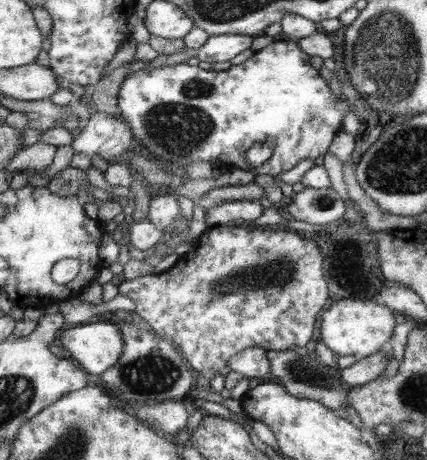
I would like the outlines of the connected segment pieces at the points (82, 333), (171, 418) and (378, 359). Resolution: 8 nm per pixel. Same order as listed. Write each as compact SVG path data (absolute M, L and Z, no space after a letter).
M91 322L62 331L63 347L72 360L89 374L102 374L124 354L125 341L119 324Z
M178 400L164 401L152 406L141 405L135 412L135 416L140 420L145 420L150 428L169 435L176 435L181 431L190 416L190 411Z
M380 350L374 355L357 358L354 364L337 371L346 384L357 387L382 375L386 368L386 363L385 351Z

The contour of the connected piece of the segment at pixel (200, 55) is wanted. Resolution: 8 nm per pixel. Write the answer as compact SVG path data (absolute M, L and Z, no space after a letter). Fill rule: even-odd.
M210 35L208 41L195 50L195 55L202 62L210 62L212 64L228 62L234 56L242 54L244 50L248 50L254 38L254 36L245 35Z

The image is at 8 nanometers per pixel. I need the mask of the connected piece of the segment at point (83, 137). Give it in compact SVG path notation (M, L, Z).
M96 111L71 142L75 152L82 152L88 158L99 156L102 160L120 160L133 138L129 124L121 116L112 116Z

